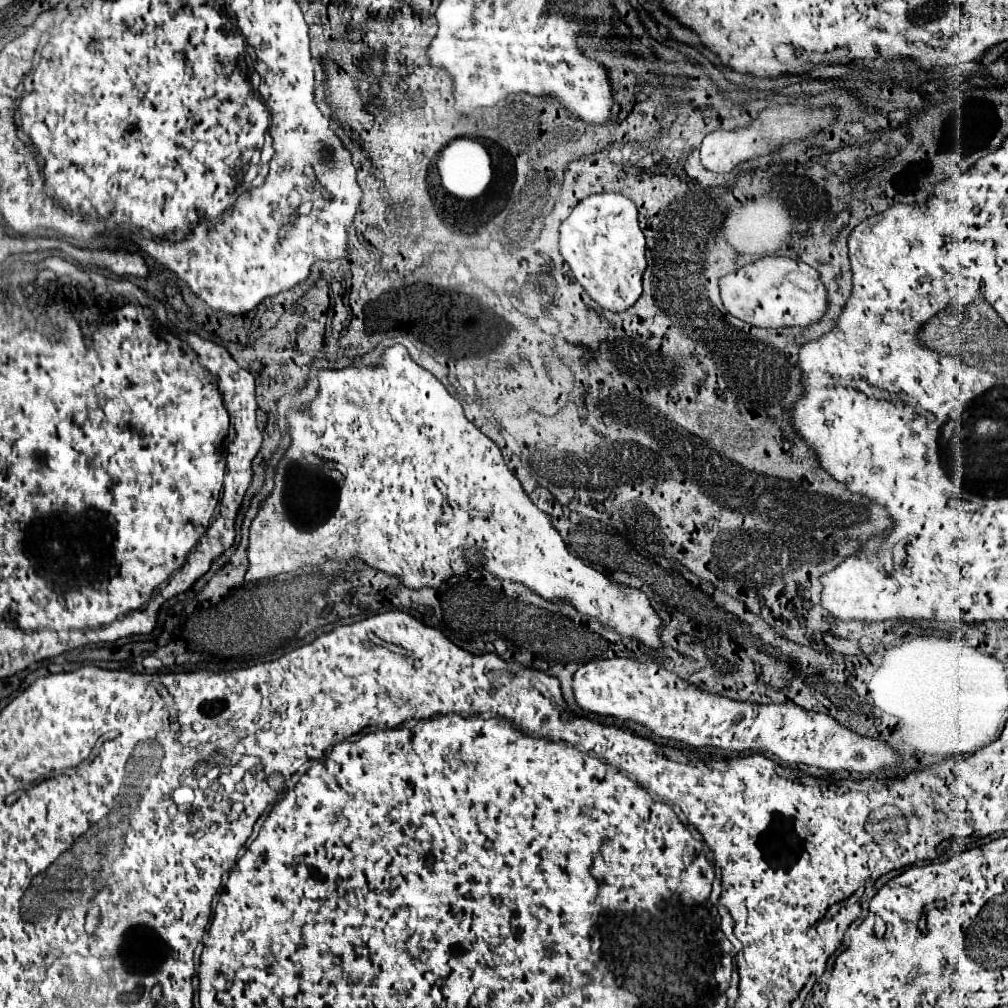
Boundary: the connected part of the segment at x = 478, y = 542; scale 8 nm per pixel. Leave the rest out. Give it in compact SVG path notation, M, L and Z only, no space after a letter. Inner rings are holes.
M400 344L386 348L380 356L380 360L372 366L346 366L340 370L330 370L330 368L320 368L318 370L318 394L314 400L308 402L306 410L290 410L286 414L288 420L288 432L290 432L290 446L284 452L284 456L280 458L278 466L276 466L276 474L274 474L274 490L272 494L260 504L260 510L256 514L256 518L252 520L250 526L250 542L248 542L248 562L250 568L244 576L244 584L254 584L254 582L262 582L262 580L270 580L276 578L278 574L286 574L286 572L296 572L304 566L320 566L326 560L336 560L342 564L352 562L352 556L358 556L366 566L376 568L388 576L398 578L404 586L412 588L412 590L420 590L420 588L438 588L448 576L460 576L466 574L468 570L488 570L492 576L496 576L498 580L512 580L518 582L526 588L530 588L532 592L536 592L538 596L542 596L548 602L560 604L560 602L568 602L578 614L586 616L586 618L596 618L602 626L608 626L616 632L620 632L620 636L632 638L638 644L650 648L650 650L660 650L664 648L664 642L660 638L662 634L662 618L656 614L656 610L650 604L650 598L632 588L632 586L624 586L620 582L610 582L608 576L604 576L602 572L598 572L592 566L586 566L580 558L572 556L560 536L560 532L554 528L552 518L542 512L526 494L526 490L522 488L522 484L518 482L518 478L508 470L508 466L502 460L500 448L488 438L484 436L466 416L464 410L460 406L460 402L456 398L452 398L448 394L448 390L424 368L420 368L410 356L408 350ZM306 454L314 454L314 462L306 460ZM444 478L444 494L438 488L436 482L440 482ZM446 506L452 506L454 512L448 512Z

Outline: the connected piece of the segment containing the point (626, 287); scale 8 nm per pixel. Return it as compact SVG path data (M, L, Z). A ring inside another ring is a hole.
M594 194L584 198L572 214L562 222L560 226L560 254L570 264L574 278L580 282L584 292L604 310L610 312L624 312L642 294L642 276L646 270L646 258L644 248L646 240L638 226L638 210L632 200L628 200L622 194Z

